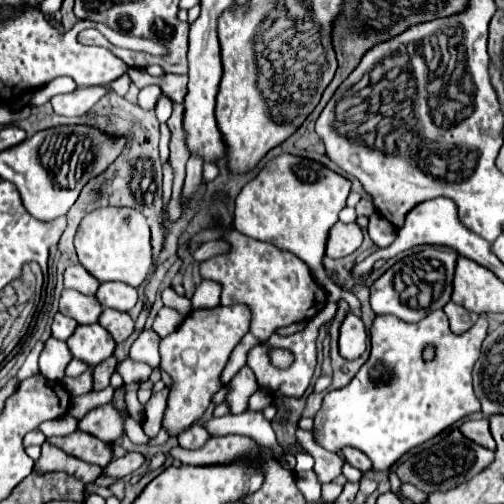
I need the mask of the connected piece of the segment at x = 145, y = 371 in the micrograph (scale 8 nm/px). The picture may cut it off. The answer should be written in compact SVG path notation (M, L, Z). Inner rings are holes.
M130 358L122 360L116 364L116 372L122 376L124 384L132 384L132 382L144 382L148 380L152 368L148 364L142 364L142 362L134 362Z

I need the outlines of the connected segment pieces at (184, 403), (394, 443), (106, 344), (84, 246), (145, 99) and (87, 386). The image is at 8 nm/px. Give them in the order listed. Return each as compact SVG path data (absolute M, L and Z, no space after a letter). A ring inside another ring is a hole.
M246 304L192 310L176 332L160 340L160 356L162 356L160 368L166 370L172 378L168 408L162 422L162 426L168 428L170 436L178 436L184 428L202 418L202 414L210 406L212 396L222 388L220 374L234 346L250 330L250 320L252 314Z
M442 310L430 312L424 320L416 324L408 324L396 316L376 316L370 328L372 334L370 358L348 386L330 390L324 396L322 408L314 416L316 442L330 452L340 452L344 446L352 446L364 452L372 460L376 472L388 472L392 464L396 464L412 448L432 440L460 418L480 412L480 400L476 400L474 386L472 386L472 368L480 356L480 346L482 340L486 338L486 328L488 322L486 318L480 316L478 322L468 332L454 334ZM426 346L434 348L434 358L430 362L422 358Z
M88 324L76 328L68 338L68 348L76 360L82 360L88 366L98 366L112 356L116 342L100 324Z
M108 206L98 208L84 216L80 222L74 246L80 264L100 282L120 280L130 286L142 286L150 266L152 266L152 246L150 246L150 226L146 216L130 206Z
M150 84L150 86L142 88L142 90L140 90L140 106L146 108L146 110L154 108L156 100L160 98L160 94L162 94L162 92L160 92L160 88L156 88L156 84Z
M88 368L82 376L78 378L64 378L62 384L64 388L72 394L72 396L80 396L80 394L88 394L92 390L92 382L94 382L94 368Z

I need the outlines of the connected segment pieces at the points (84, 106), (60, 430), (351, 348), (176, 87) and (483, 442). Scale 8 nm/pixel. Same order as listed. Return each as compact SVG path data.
M76 88L72 94L58 94L50 100L50 104L56 114L60 116L82 116L86 114L98 98L106 94L106 88Z
M66 414L62 418L56 418L56 420L50 420L50 422L42 422L40 424L40 430L44 432L46 438L52 438L52 436L66 436L66 434L72 434L76 430L78 422Z
M348 314L340 328L340 356L346 360L356 360L364 354L368 344L368 334L364 322L356 314Z
M164 74L160 78L154 78L156 84L160 84L162 92L174 100L174 102L182 102L186 96L186 82L188 76L180 76L180 74Z
M480 418L480 420L464 420L460 424L460 432L468 440L472 440L472 442L476 442L476 444L492 450L492 452L496 450L496 442L494 442L494 438L490 434L490 428L488 428L488 420L486 418Z

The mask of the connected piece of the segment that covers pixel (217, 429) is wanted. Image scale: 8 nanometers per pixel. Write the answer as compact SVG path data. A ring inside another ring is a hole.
M244 412L244 414L226 414L222 418L212 418L204 422L210 436L226 436L226 434L240 434L252 438L256 444L270 448L276 452L276 458L282 456L282 447L277 442L276 435L270 422L264 414L258 412Z

